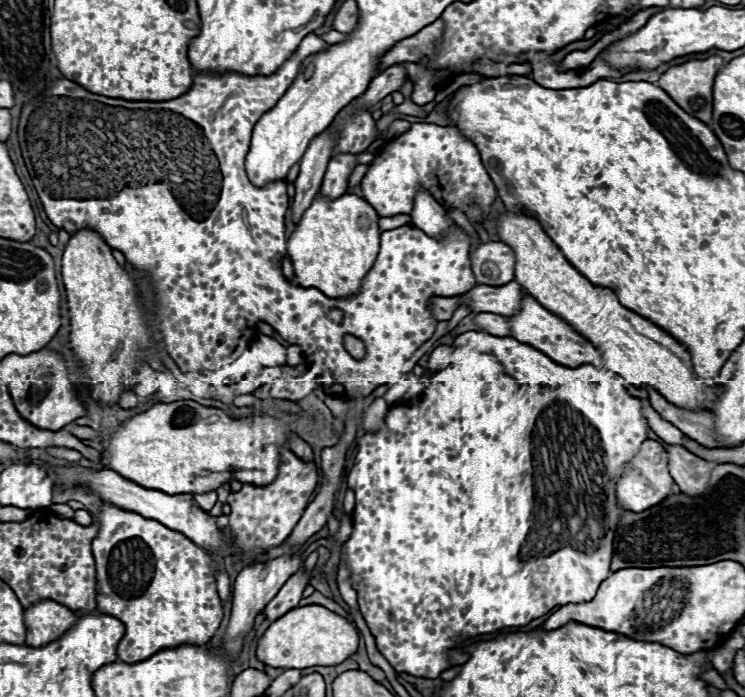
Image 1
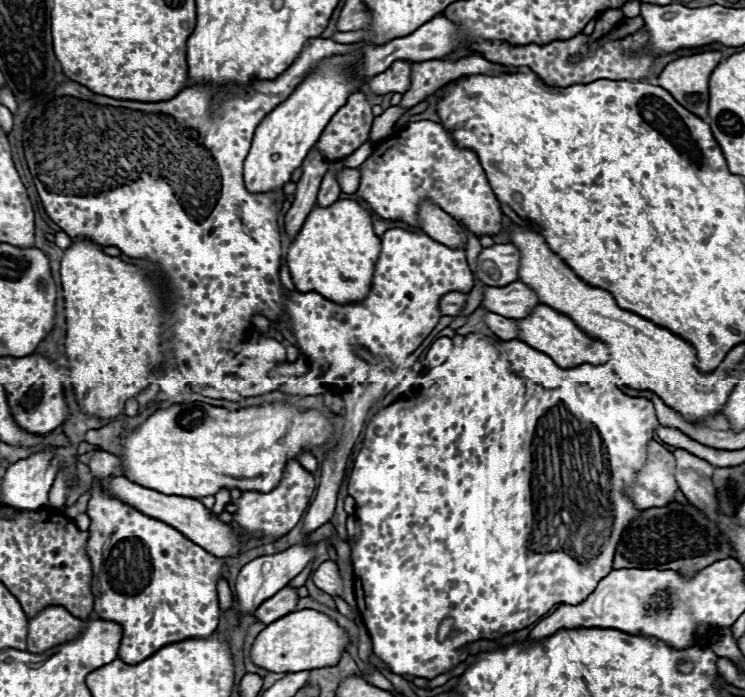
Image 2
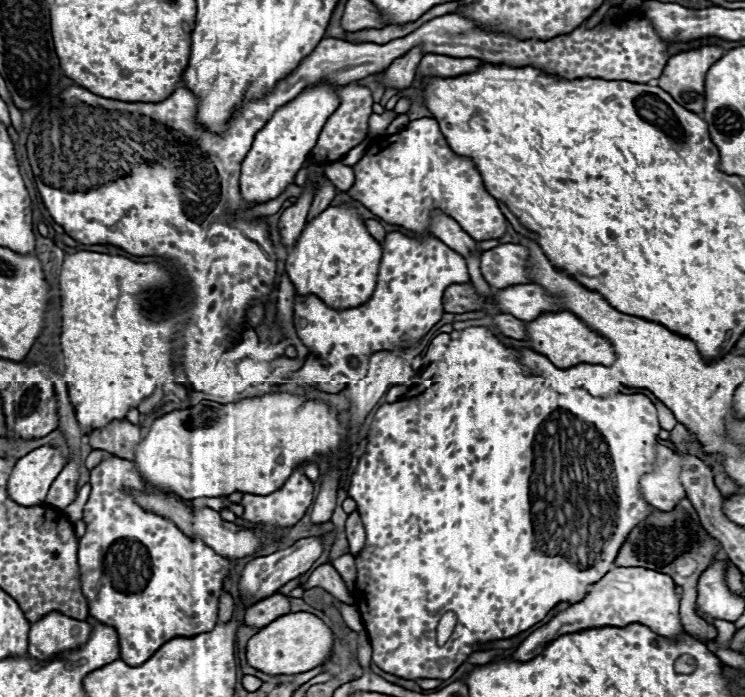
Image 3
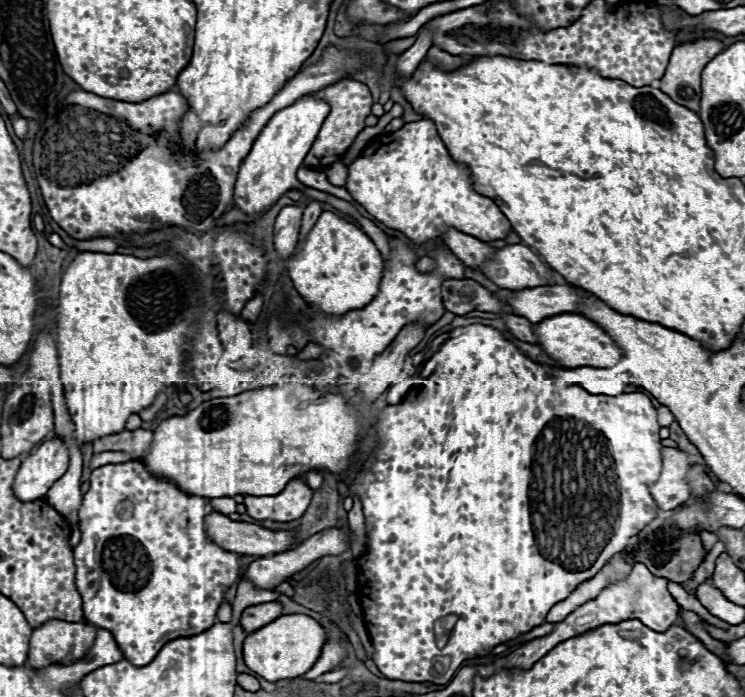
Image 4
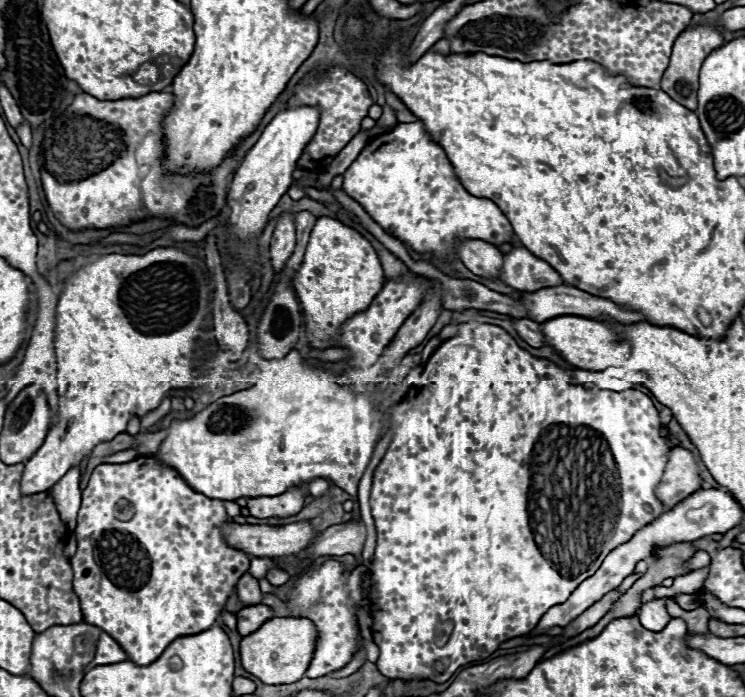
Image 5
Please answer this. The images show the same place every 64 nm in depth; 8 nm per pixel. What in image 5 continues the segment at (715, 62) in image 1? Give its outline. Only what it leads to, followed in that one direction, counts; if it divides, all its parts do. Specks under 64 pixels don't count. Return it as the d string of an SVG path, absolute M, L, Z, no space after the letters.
M694 26L692 30L686 30L678 36L678 40L674 42L672 48L672 58L670 58L670 66L666 68L664 76L662 76L662 90L674 98L678 104L696 110L696 94L698 94L698 72L704 64L704 60L708 58L710 52L714 52L716 48L720 48L724 44L724 38L716 32L714 26Z

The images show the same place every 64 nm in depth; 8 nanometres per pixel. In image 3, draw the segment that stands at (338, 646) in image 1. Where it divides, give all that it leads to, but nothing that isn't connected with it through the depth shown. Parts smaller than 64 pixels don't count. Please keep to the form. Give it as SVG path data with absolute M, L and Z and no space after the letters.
M290 612L286 616L276 618L268 626L264 626L256 636L252 636L246 648L248 664L270 676L276 676L276 674L292 676L292 674L308 672L328 662L332 654L334 654L332 628L310 612Z

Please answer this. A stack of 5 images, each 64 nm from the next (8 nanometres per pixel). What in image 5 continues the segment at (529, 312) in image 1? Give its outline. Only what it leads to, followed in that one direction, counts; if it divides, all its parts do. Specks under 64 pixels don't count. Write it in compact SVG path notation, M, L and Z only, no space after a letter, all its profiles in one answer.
M556 316L542 322L544 342L560 354L568 364L582 370L604 370L608 366L620 366L630 356L628 342L620 340L618 334L604 322L596 322L584 316Z

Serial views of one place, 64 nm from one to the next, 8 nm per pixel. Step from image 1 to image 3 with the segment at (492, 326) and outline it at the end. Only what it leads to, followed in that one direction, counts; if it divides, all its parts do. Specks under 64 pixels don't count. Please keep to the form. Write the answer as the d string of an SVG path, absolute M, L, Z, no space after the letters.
M496 314L492 316L494 326L498 328L500 334L504 334L506 338L516 338L516 340L526 340L526 330L524 330L524 322L510 316L510 314Z

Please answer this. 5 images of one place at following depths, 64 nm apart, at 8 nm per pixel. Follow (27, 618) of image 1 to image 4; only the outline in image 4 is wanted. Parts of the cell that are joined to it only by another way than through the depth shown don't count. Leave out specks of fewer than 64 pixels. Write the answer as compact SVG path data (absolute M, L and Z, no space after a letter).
M48 620L32 630L28 664L46 668L52 664L70 664L80 660L90 650L96 638L96 626L86 622Z

